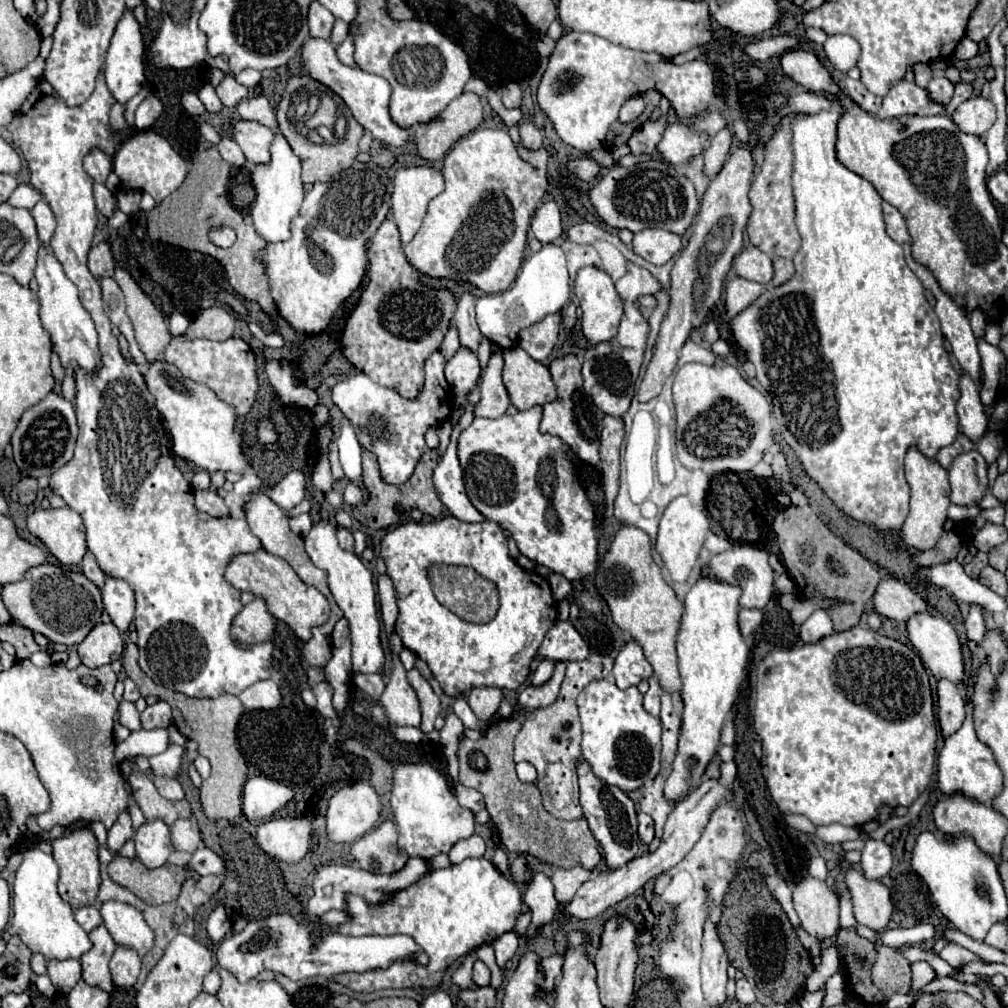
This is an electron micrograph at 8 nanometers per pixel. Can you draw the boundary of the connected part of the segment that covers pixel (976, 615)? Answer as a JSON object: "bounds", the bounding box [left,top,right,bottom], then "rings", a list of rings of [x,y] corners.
{"bounds":[964,604,986,648],"rings":[[[973,604],[964,625],[967,639],[976,642],[979,648],[980,642],[982,641],[982,638],[986,632],[981,608],[979,605]]]}

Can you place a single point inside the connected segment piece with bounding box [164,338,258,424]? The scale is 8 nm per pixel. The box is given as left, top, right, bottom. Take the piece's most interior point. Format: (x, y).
(229, 368)

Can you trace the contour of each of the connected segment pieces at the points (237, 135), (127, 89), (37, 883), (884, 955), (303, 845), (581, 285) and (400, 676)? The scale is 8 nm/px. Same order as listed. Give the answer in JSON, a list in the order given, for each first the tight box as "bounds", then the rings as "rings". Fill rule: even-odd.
[{"bounds":[230,120,274,164],"rings":[[[230,120],[232,126],[232,140],[236,140],[236,144],[242,148],[246,160],[250,164],[262,164],[270,160],[270,142],[274,132],[258,122],[252,120]]]},{"bounds":[106,8,146,104],"rings":[[[126,8],[122,18],[118,20],[116,24],[116,32],[112,34],[112,40],[110,40],[110,46],[108,46],[108,54],[106,54],[106,84],[112,92],[112,96],[120,102],[120,104],[126,104],[142,86],[144,86],[144,52],[146,52],[146,46],[144,46],[144,40],[142,40],[142,32],[140,32],[140,24],[134,16],[134,10],[132,8]]]},{"bounds":[10,848,92,960],"rings":[[[40,848],[24,850],[24,860],[16,872],[14,896],[12,896],[12,926],[10,932],[18,934],[32,952],[40,952],[46,960],[68,960],[80,958],[92,942],[84,928],[74,920],[74,912],[68,902],[58,894],[58,864],[50,852]]]},{"bounds":[872,946,912,998],"rings":[[[878,946],[878,960],[872,966],[872,980],[890,998],[894,992],[908,992],[912,988],[910,962],[888,946]]]},{"bounds":[256,816,310,862],"rings":[[[310,816],[274,818],[258,826],[256,842],[268,854],[282,862],[300,862],[310,846]]]},{"bounds":[574,266,624,348],"rings":[[[592,266],[582,268],[578,272],[576,284],[574,284],[574,294],[576,294],[580,308],[582,308],[580,322],[582,322],[582,334],[588,340],[588,346],[592,348],[600,342],[612,340],[612,336],[616,336],[616,328],[620,326],[620,316],[624,314],[624,302],[620,300],[612,278],[598,268],[592,268]]]},{"bounds":[380,632,420,726],"rings":[[[396,632],[390,636],[390,648],[394,654],[394,670],[392,676],[380,696],[380,706],[386,712],[386,720],[390,726],[420,726],[420,706],[414,688],[406,680],[406,670],[398,658],[404,648]]]}]

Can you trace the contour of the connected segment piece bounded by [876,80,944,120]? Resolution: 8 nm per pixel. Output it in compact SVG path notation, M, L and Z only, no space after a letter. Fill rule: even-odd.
M900 80L884 96L884 104L876 116L884 120L890 116L902 116L902 114L932 116L932 114L942 114L942 112L944 112L944 106L938 102L932 102L924 88L916 86L914 82Z

